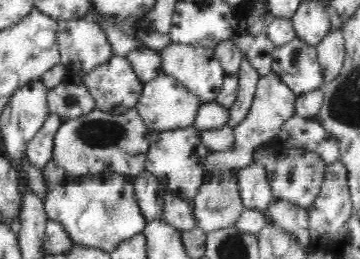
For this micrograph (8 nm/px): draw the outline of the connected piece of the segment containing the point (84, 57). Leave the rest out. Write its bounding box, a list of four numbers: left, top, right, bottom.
[57,17,114,72]

